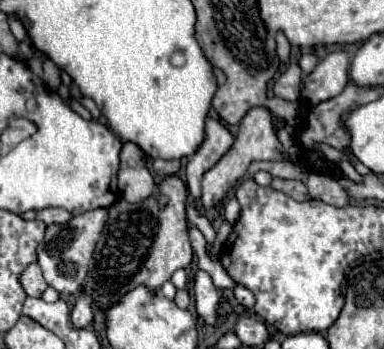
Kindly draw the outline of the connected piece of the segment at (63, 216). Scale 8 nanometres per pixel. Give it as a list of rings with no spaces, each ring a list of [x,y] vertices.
[[[45,208],[45,210],[33,212],[33,214],[31,212],[21,214],[21,218],[25,218],[25,220],[31,220],[31,216],[37,220],[43,220],[45,224],[65,224],[71,220],[71,214],[67,210],[61,210],[61,208]]]

